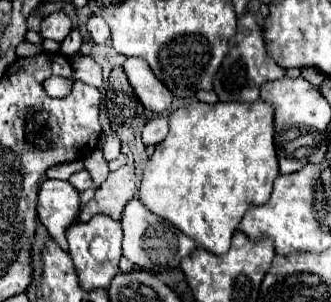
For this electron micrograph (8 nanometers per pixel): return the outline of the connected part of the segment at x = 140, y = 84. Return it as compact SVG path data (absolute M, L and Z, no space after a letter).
M128 57L124 63L124 73L140 99L140 103L150 109L150 111L166 111L172 103L172 93L156 79L152 69L144 59L138 57Z

